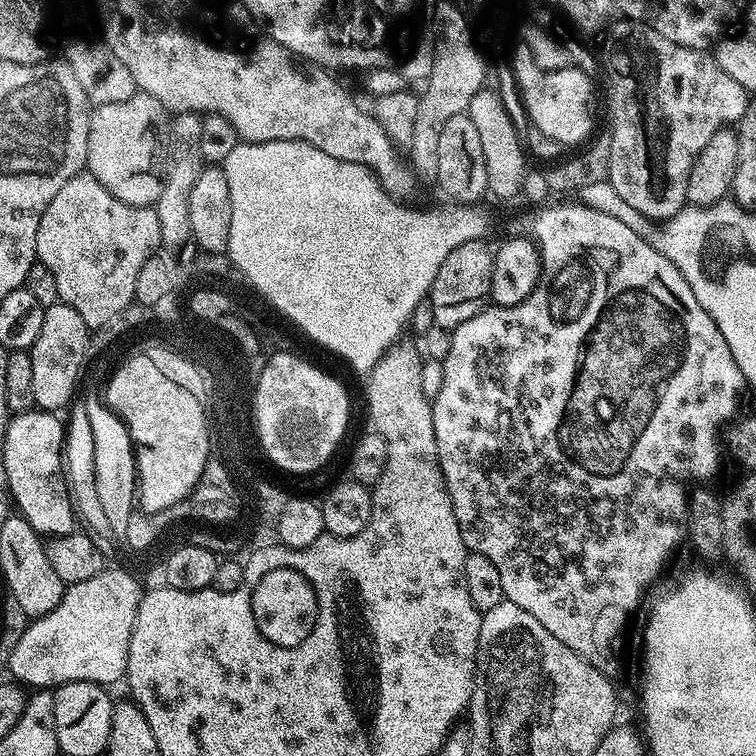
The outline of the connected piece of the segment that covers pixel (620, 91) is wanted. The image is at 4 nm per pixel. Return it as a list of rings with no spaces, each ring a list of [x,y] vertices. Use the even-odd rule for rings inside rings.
[[[618,20],[607,29],[606,35],[608,37],[604,40],[602,72],[608,75],[608,108],[612,111],[612,125],[610,125],[612,141],[610,142],[607,180],[614,186],[614,190],[618,190],[618,198],[622,198],[622,202],[626,202],[626,206],[634,206],[634,210],[647,220],[665,222],[685,207],[688,179],[696,156],[702,154],[702,150],[706,150],[706,146],[716,134],[735,125],[742,119],[744,113],[749,111],[750,94],[742,86],[738,86],[738,82],[734,82],[734,78],[730,78],[730,74],[726,74],[726,70],[722,70],[722,66],[718,66],[715,55],[699,48],[678,46],[678,42],[670,42],[670,38],[666,38],[666,34],[658,34],[658,30],[651,28],[644,20]]]

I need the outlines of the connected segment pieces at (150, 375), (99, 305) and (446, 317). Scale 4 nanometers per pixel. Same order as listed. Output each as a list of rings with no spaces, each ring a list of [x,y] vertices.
[[[143,362],[130,364],[125,372],[120,372],[112,384],[111,399],[112,410],[121,412],[122,422],[128,428],[128,439],[135,445],[139,507],[145,512],[162,511],[186,499],[210,457],[207,420],[198,400],[177,383],[160,377],[160,373],[150,370]]]
[[[85,170],[70,178],[70,182],[66,182],[66,186],[54,194],[50,206],[46,206],[42,222],[38,222],[36,258],[48,267],[50,274],[54,274],[60,303],[74,306],[88,329],[95,330],[113,318],[114,314],[133,307],[136,298],[134,281],[138,279],[138,270],[142,270],[142,265],[151,256],[157,255],[161,247],[160,233],[161,224],[155,207],[130,206],[114,198],[114,194],[110,194],[102,182],[95,180],[91,172]]]
[[[484,240],[462,242],[462,246],[454,246],[446,257],[446,262],[438,266],[438,274],[432,283],[430,301],[433,306],[434,322],[437,328],[456,329],[460,323],[474,318],[489,303],[492,291],[492,254]]]

